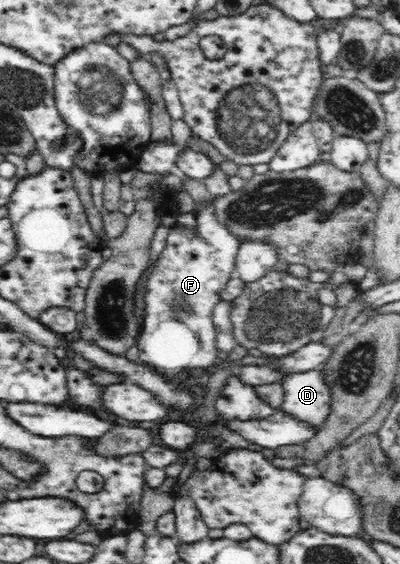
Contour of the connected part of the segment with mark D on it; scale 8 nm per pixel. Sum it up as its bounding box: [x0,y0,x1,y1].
[282,369,332,426]

